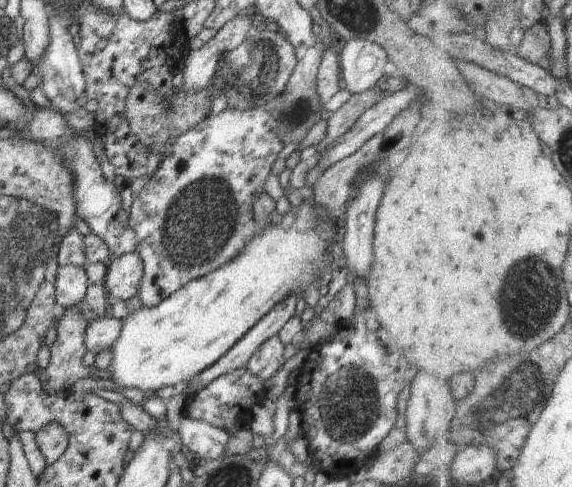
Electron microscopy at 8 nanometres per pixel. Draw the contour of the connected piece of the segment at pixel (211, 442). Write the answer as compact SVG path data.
M185 415L178 429L181 442L198 459L215 460L225 455L231 435L228 431L214 427L202 420L193 420Z

